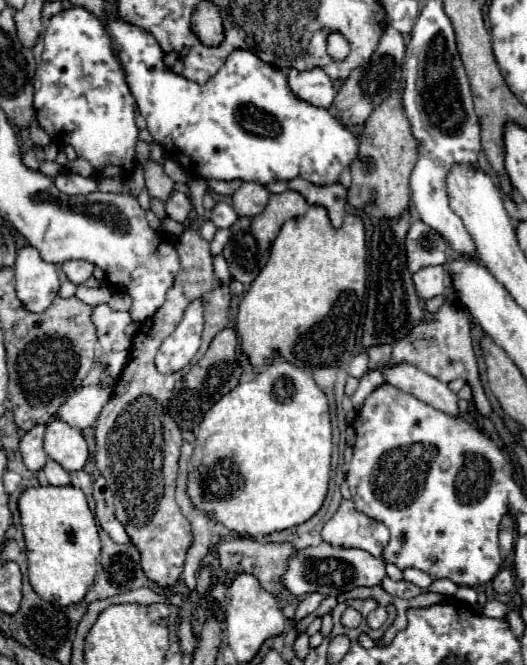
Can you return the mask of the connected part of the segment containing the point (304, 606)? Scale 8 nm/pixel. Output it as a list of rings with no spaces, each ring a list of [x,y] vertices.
[[[310,593],[310,595],[306,595],[306,599],[298,605],[298,609],[296,609],[296,613],[294,613],[295,623],[299,622],[300,619],[304,619],[306,615],[310,615],[312,611],[316,611],[318,605],[322,603],[322,599],[324,599],[324,595],[320,595],[320,593]]]

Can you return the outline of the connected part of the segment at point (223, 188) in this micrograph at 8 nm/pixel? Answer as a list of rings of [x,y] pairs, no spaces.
[[[214,179],[208,181],[208,189],[218,197],[232,195],[240,185],[242,185],[242,181],[214,181]]]

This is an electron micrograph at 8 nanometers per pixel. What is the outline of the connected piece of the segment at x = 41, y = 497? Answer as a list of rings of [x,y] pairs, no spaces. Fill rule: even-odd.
[[[72,485],[30,487],[22,491],[18,499],[18,511],[26,541],[28,577],[34,591],[46,601],[64,607],[78,603],[96,577],[100,557],[96,521],[84,493]]]

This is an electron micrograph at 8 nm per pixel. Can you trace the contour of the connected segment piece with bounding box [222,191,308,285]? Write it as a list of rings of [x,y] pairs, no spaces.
[[[286,191],[286,193],[280,193],[280,195],[272,195],[264,213],[250,219],[250,229],[244,231],[240,227],[232,227],[232,237],[228,241],[228,245],[224,247],[224,257],[228,261],[228,267],[230,267],[230,273],[236,281],[244,283],[244,285],[250,285],[256,275],[260,273],[260,269],[266,265],[268,261],[268,249],[270,249],[270,243],[274,241],[274,237],[278,235],[280,227],[288,221],[288,219],[294,219],[294,217],[302,217],[306,215],[308,211],[308,203],[304,201],[304,197],[300,197],[300,193],[292,193],[292,191]]]

